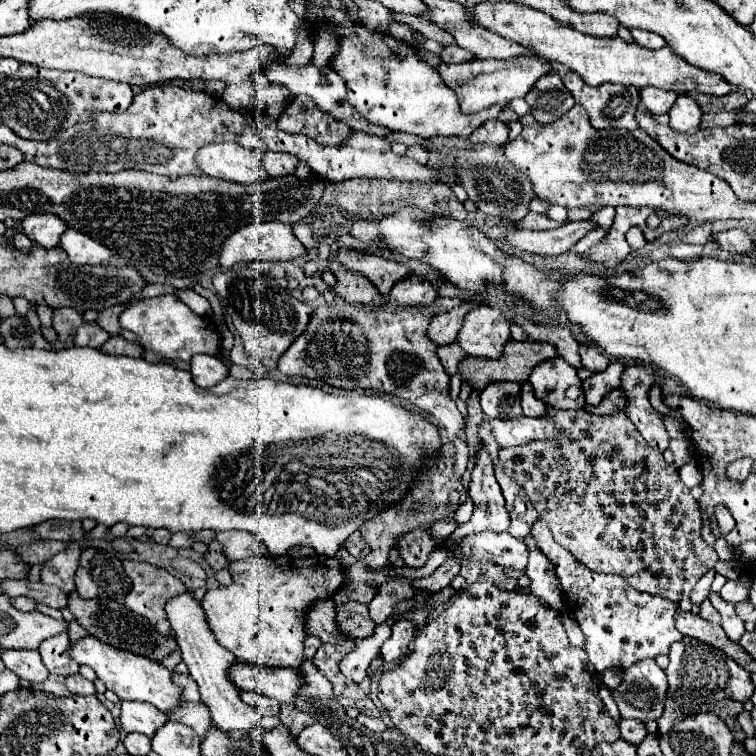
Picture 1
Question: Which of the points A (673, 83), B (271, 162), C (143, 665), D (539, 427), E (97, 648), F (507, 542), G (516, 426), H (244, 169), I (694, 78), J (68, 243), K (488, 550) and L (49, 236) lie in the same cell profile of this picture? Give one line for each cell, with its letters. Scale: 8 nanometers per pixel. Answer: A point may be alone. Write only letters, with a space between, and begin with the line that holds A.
A I
B
C E
D G
F K
H
J
L

